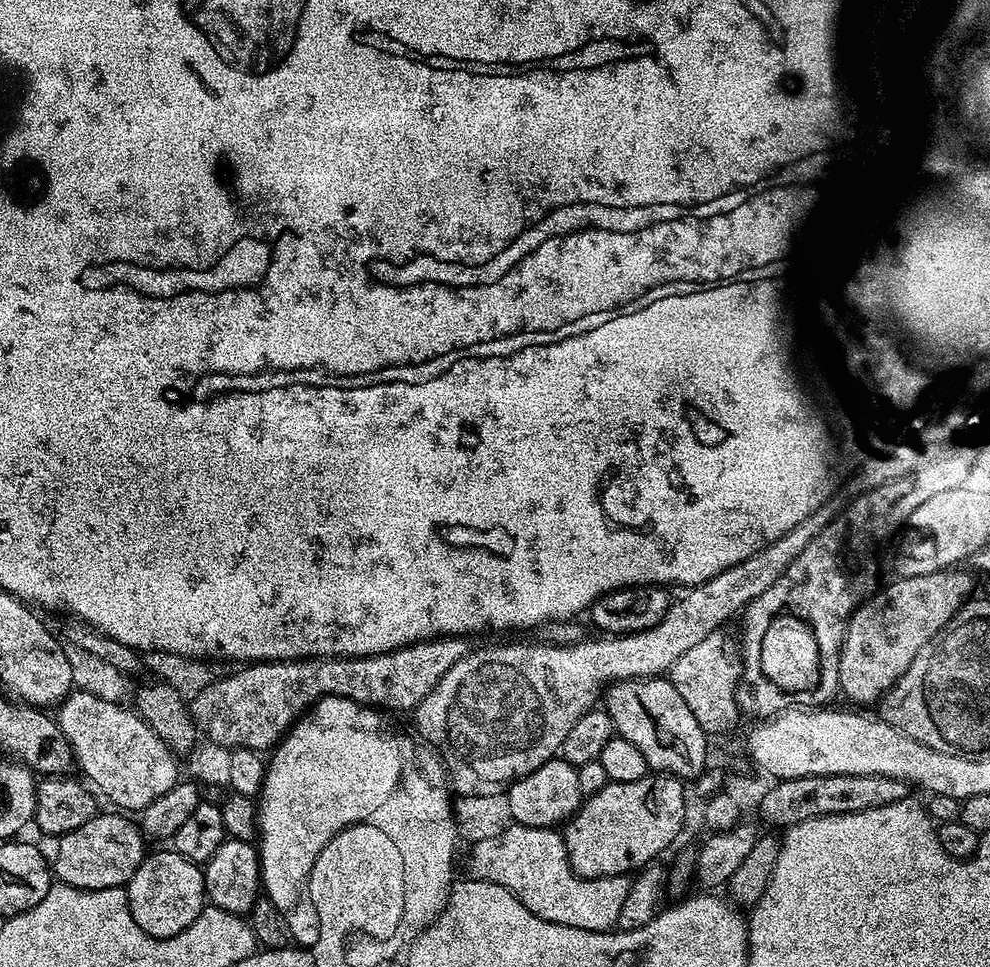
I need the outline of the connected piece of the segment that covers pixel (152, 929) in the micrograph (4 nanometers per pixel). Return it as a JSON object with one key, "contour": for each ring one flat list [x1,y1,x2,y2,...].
{"contour":[[175,850,145,855,138,870,128,879,126,891,130,914,146,934,170,938,190,926,206,906,201,865,182,858]]}

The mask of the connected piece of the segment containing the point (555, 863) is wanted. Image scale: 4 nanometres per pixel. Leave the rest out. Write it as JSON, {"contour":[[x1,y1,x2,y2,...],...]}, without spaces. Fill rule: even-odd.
{"contour":[[512,824,496,838,473,843,470,850,468,874,471,879,494,882,495,885,510,890,536,917,571,928,586,929,591,932,609,931,617,923,631,886,632,880,629,875,600,876,597,880,577,876,569,866,564,837,555,829]]}

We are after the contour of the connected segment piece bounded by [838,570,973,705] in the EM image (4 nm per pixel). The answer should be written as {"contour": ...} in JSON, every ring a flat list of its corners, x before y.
{"contour":[[964,570,900,576,889,588,881,587,849,616,838,662,842,696,856,704,875,705,895,686,898,678,910,670,910,662,918,658,918,650,930,643,973,595,973,573,960,571]]}

